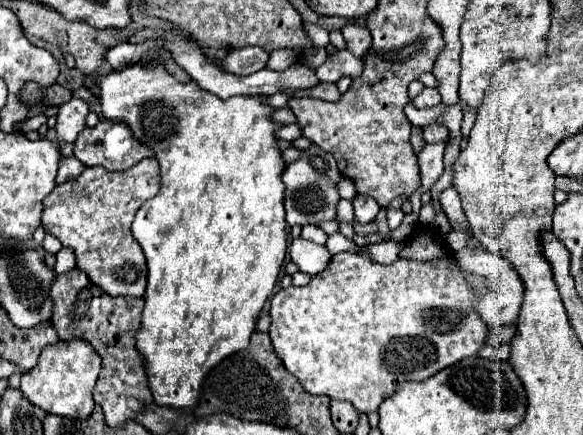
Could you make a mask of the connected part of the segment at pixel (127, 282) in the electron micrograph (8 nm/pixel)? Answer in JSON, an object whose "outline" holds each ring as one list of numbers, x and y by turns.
{"outline":[[149,157,139,161,135,167,127,171,107,171,105,167,87,167,77,179,57,185,45,199,43,199,43,217,41,223,47,233,53,233,63,247,71,247,77,257,77,267,87,273,91,283,95,283,105,293,117,297,117,295,131,295,131,297,143,297,147,287,147,263,145,255,141,251,141,245,131,235,131,223,137,213,137,209,151,197,159,193,161,187,161,171,157,159]]}

